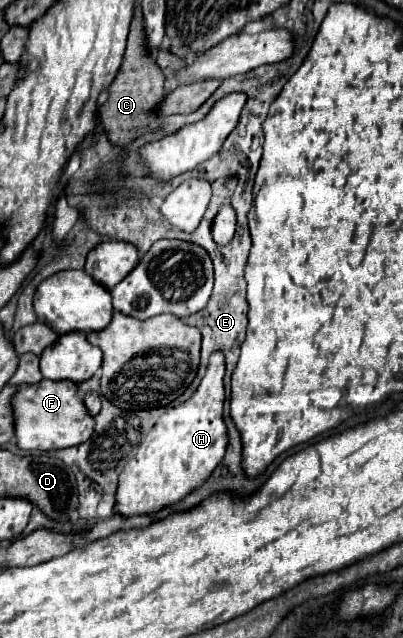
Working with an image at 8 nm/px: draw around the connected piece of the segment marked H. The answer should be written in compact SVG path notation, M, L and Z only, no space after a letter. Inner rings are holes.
M212 352L208 370L192 396L166 410L150 428L138 454L124 466L116 490L116 514L152 514L164 506L180 502L188 492L202 486L210 472L226 454L228 430L224 422L224 354Z

